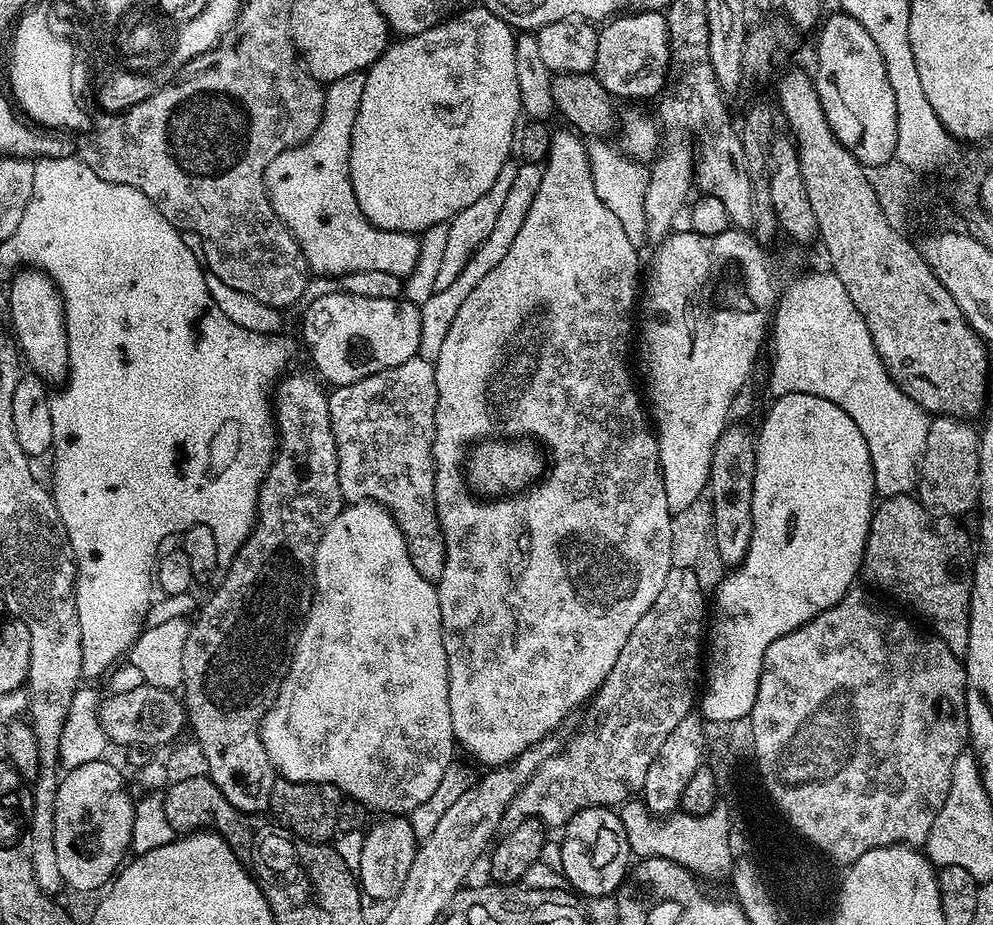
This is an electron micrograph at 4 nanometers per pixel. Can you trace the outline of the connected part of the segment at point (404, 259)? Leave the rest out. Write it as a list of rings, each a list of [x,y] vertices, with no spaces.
[[[364,72],[331,81],[324,89],[324,110],[318,130],[306,142],[278,154],[266,166],[264,188],[277,220],[294,234],[315,275],[317,272],[320,276],[339,278],[358,274],[358,270],[382,270],[407,278],[420,260],[421,237],[410,232],[382,230],[371,224],[362,214],[350,182],[350,144],[365,87]]]

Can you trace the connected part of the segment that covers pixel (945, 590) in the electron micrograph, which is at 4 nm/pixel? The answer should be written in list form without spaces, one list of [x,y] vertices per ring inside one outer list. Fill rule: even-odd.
[[[912,494],[881,499],[875,505],[868,527],[862,576],[873,584],[873,589],[881,588],[882,591],[889,592],[894,599],[901,600],[906,607],[913,608],[935,636],[946,642],[950,654],[963,658],[967,656],[970,646],[974,540],[973,537],[972,540],[968,537],[967,530],[960,524],[963,523],[959,519],[933,512]]]

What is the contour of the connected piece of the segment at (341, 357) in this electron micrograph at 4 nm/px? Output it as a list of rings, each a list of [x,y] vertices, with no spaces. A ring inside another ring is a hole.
[[[333,290],[325,296],[318,297],[304,312],[304,344],[312,355],[312,364],[317,368],[315,371],[332,386],[358,382],[370,374],[378,374],[378,370],[390,370],[390,366],[402,366],[402,362],[417,355],[418,342],[421,338],[420,304],[416,302],[411,304],[407,298],[398,300],[361,298],[358,294]]]

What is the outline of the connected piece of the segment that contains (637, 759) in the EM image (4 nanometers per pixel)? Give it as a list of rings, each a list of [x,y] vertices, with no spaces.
[[[673,567],[670,570],[670,574],[666,574],[666,583],[662,586],[662,594],[658,594],[658,598],[654,598],[654,606],[650,606],[650,610],[646,610],[646,614],[642,614],[642,618],[638,618],[638,626],[634,626],[634,630],[630,630],[630,638],[626,638],[626,646],[622,646],[622,654],[618,654],[618,662],[614,662],[610,674],[606,674],[602,686],[596,691],[595,696],[592,697],[590,707],[587,709],[587,711],[589,710],[588,717],[585,718],[584,725],[580,728],[580,733],[569,744],[565,743],[555,756],[541,762],[537,772],[529,778],[520,793],[516,795],[515,800],[512,800],[508,805],[502,821],[505,829],[509,830],[514,826],[518,826],[522,818],[535,818],[549,829],[557,828],[557,830],[560,830],[582,810],[619,806],[633,799],[641,791],[643,784],[646,782],[646,772],[650,770],[650,764],[654,761],[658,750],[661,749],[666,738],[673,733],[674,728],[678,726],[678,722],[682,721],[682,718],[686,718],[697,703],[698,681],[701,679],[700,647],[704,644],[704,602],[706,602],[706,596],[702,592],[701,587],[698,586],[698,578],[695,577],[694,570]]]

